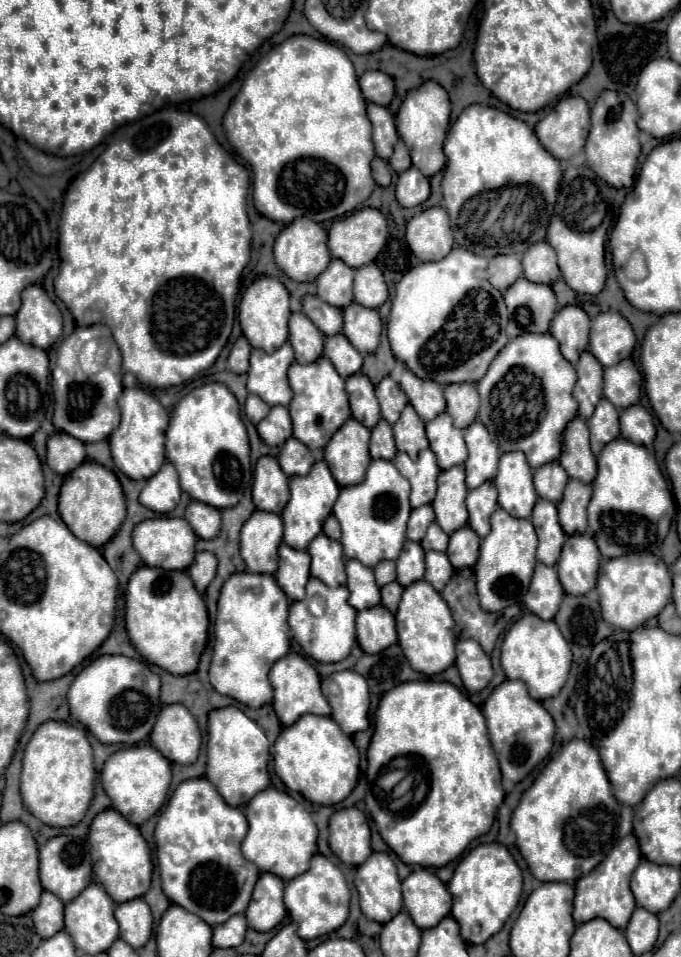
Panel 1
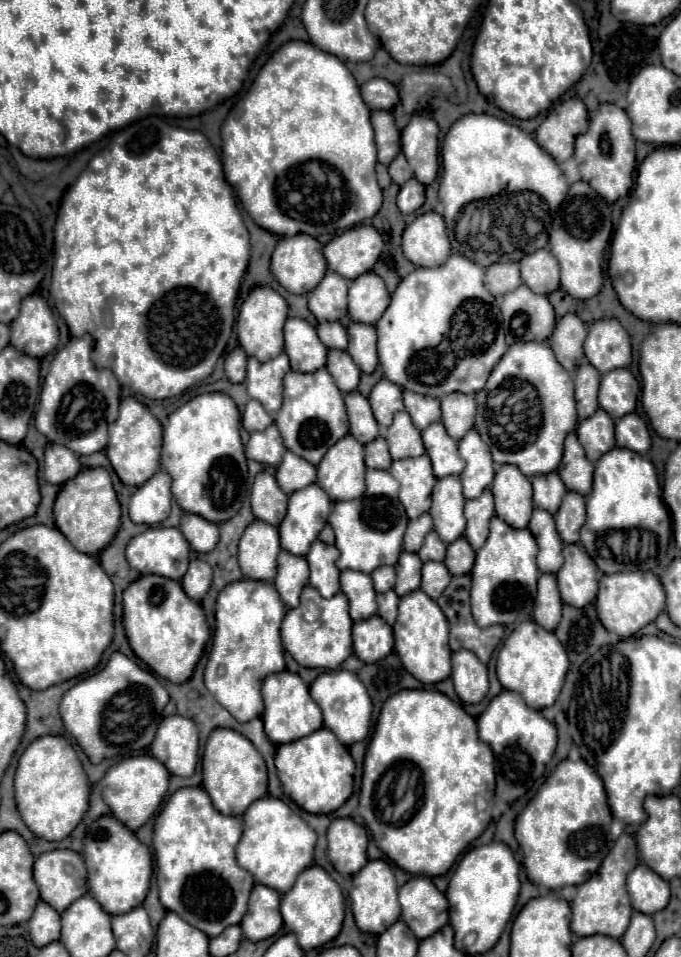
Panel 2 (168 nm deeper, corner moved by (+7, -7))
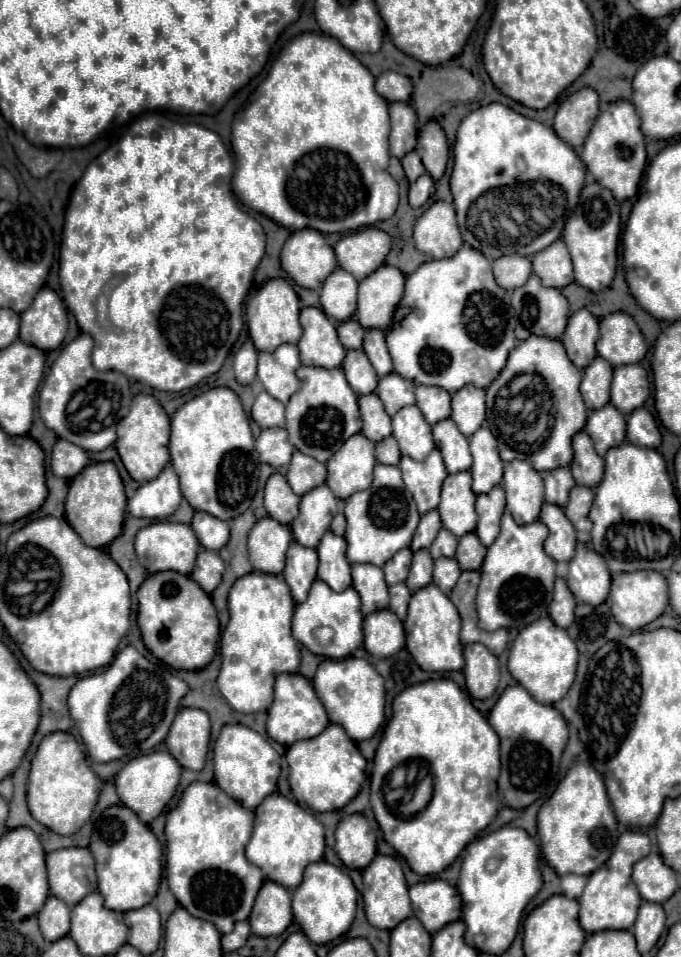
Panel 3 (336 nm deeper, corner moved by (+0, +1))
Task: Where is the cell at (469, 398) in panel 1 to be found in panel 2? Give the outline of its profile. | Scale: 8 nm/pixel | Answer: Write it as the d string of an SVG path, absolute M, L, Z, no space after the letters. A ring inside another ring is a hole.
M453 392L445 398L441 398L441 410L443 410L443 424L455 440L461 440L465 432L473 428L475 422L475 396Z

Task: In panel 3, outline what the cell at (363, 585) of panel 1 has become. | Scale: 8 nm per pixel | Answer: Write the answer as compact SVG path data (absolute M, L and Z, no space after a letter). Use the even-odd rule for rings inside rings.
M354 564L352 588L360 594L364 616L380 608L388 608L388 586L384 582L382 568L376 568L374 564Z

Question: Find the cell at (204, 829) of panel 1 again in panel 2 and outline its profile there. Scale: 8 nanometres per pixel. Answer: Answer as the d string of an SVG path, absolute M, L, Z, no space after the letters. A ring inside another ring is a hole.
M179 788L155 820L155 834L153 834L153 848L157 860L157 884L161 904L179 914L185 922L201 928L209 938L219 936L227 926L239 924L247 912L249 892L255 884L253 876L241 868L235 860L235 846L243 832L243 820L237 816L225 816L213 808L209 794L203 788Z

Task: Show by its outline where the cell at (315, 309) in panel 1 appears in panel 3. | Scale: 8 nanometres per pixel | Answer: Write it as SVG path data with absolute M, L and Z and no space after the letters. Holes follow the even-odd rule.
M348 318L344 320L340 326L338 326L338 338L342 342L342 346L348 350L348 348L362 348L362 338L364 338L364 328L354 320L354 318Z

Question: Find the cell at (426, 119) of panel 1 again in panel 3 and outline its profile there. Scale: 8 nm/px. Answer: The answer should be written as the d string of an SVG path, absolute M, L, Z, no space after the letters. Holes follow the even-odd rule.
M430 120L420 130L416 152L422 158L426 172L434 180L440 180L442 174L446 172L446 164L448 164L448 140L446 140L442 126L436 120Z

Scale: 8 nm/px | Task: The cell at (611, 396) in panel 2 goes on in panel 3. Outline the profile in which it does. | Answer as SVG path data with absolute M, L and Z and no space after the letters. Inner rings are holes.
M628 364L614 368L614 380L610 386L610 404L622 414L630 414L640 408L650 394L648 372L640 364Z

